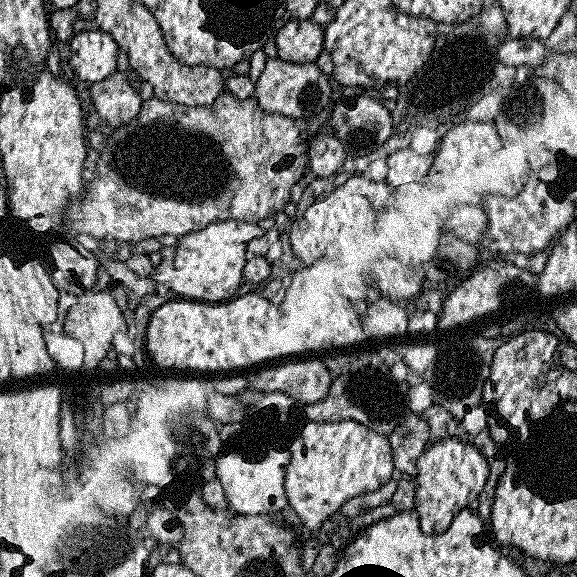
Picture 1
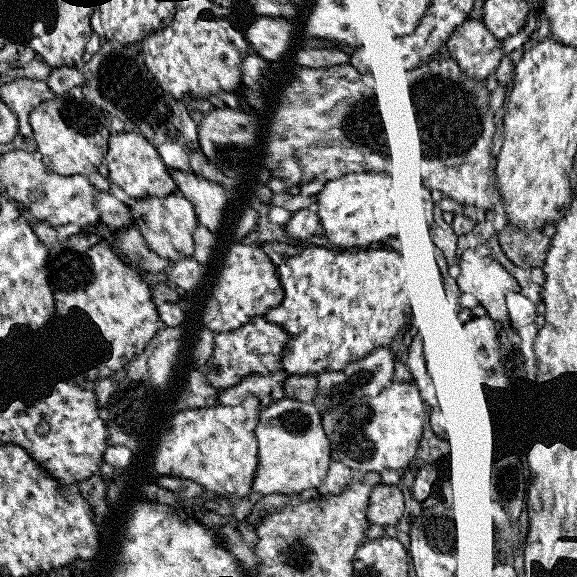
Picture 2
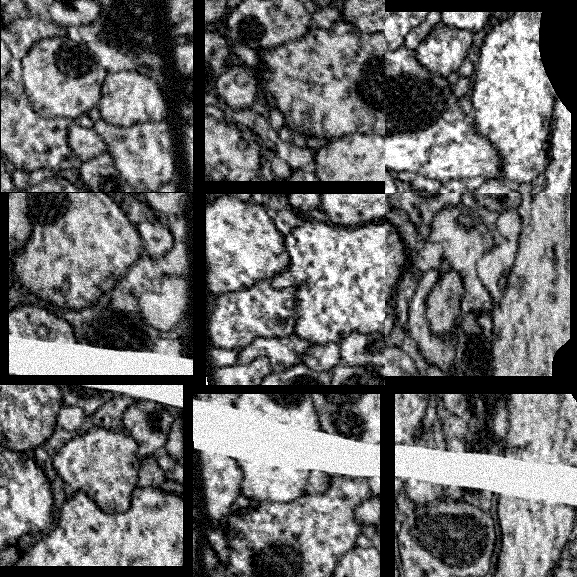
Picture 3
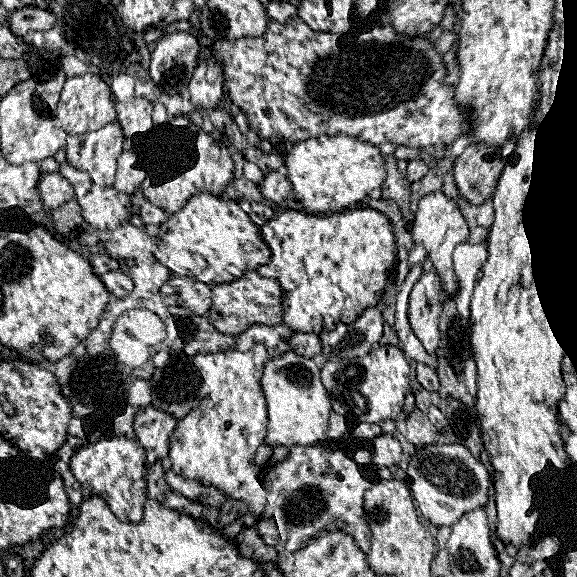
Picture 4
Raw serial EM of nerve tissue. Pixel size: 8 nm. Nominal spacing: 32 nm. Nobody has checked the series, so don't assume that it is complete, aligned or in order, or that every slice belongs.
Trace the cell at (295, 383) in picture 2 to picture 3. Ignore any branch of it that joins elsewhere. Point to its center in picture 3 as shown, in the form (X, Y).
(324, 357)

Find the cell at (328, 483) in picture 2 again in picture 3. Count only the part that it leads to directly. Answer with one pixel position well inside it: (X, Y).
(318, 481)

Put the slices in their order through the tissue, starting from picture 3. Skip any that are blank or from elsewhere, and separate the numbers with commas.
3, 1, 4, 2

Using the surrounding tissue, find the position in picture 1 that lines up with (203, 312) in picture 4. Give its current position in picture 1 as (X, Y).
(336, 373)

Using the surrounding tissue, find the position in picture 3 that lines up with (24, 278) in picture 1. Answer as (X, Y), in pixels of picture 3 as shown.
(547, 194)

